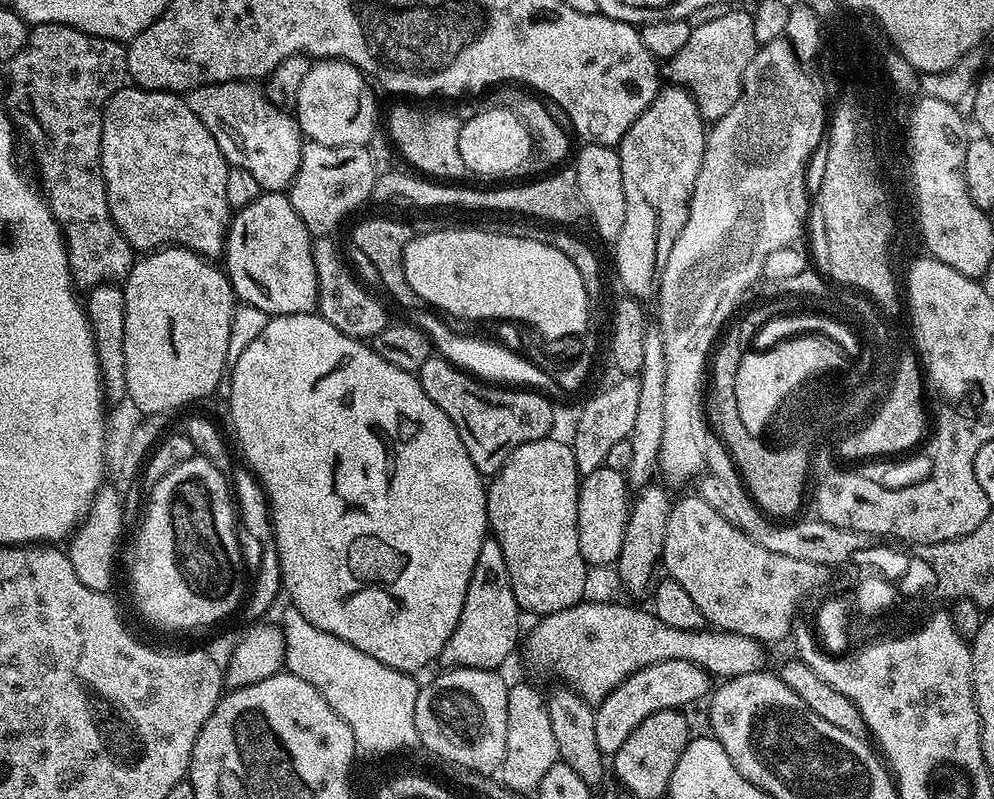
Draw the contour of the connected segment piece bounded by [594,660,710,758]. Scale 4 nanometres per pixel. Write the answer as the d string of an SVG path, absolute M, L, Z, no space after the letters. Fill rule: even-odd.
M685 660L658 662L654 666L638 670L633 676L623 680L602 703L595 705L594 734L598 738L598 750L605 757L615 757L622 742L626 742L626 738L634 734L636 727L655 712L671 708L680 710L685 707L683 704L692 704L700 699L703 701L710 692L708 680L710 681L709 673Z

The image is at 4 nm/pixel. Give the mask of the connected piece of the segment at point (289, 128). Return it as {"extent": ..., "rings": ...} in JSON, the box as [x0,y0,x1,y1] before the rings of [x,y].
{"extent":[187,80,306,192],"rings":[[[231,80],[207,84],[187,93],[190,110],[202,118],[206,130],[214,134],[214,142],[233,168],[245,168],[258,178],[261,189],[284,192],[291,185],[306,143],[295,115],[279,104],[273,104],[259,83]]]}

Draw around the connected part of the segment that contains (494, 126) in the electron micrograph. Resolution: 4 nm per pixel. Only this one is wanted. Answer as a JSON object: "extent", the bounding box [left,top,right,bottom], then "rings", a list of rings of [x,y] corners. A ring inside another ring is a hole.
{"extent":[458,106,533,176],"rings":[[[495,106],[465,119],[460,126],[458,150],[469,173],[480,176],[504,176],[516,172],[533,155],[532,140],[519,115],[511,108]]]}

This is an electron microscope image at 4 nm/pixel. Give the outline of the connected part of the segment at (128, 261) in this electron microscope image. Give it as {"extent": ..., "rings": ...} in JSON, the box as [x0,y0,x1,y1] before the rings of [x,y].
{"extent":[6,24,134,290],"rings":[[[37,24],[29,31],[28,41],[21,46],[18,54],[7,61],[6,68],[8,117],[12,120],[13,129],[32,143],[32,156],[40,171],[39,187],[64,235],[73,285],[80,290],[89,290],[99,284],[123,281],[132,269],[134,249],[112,221],[100,165],[100,143],[104,108],[113,94],[126,84],[128,53],[125,45],[118,40],[86,34],[65,24]]]}

